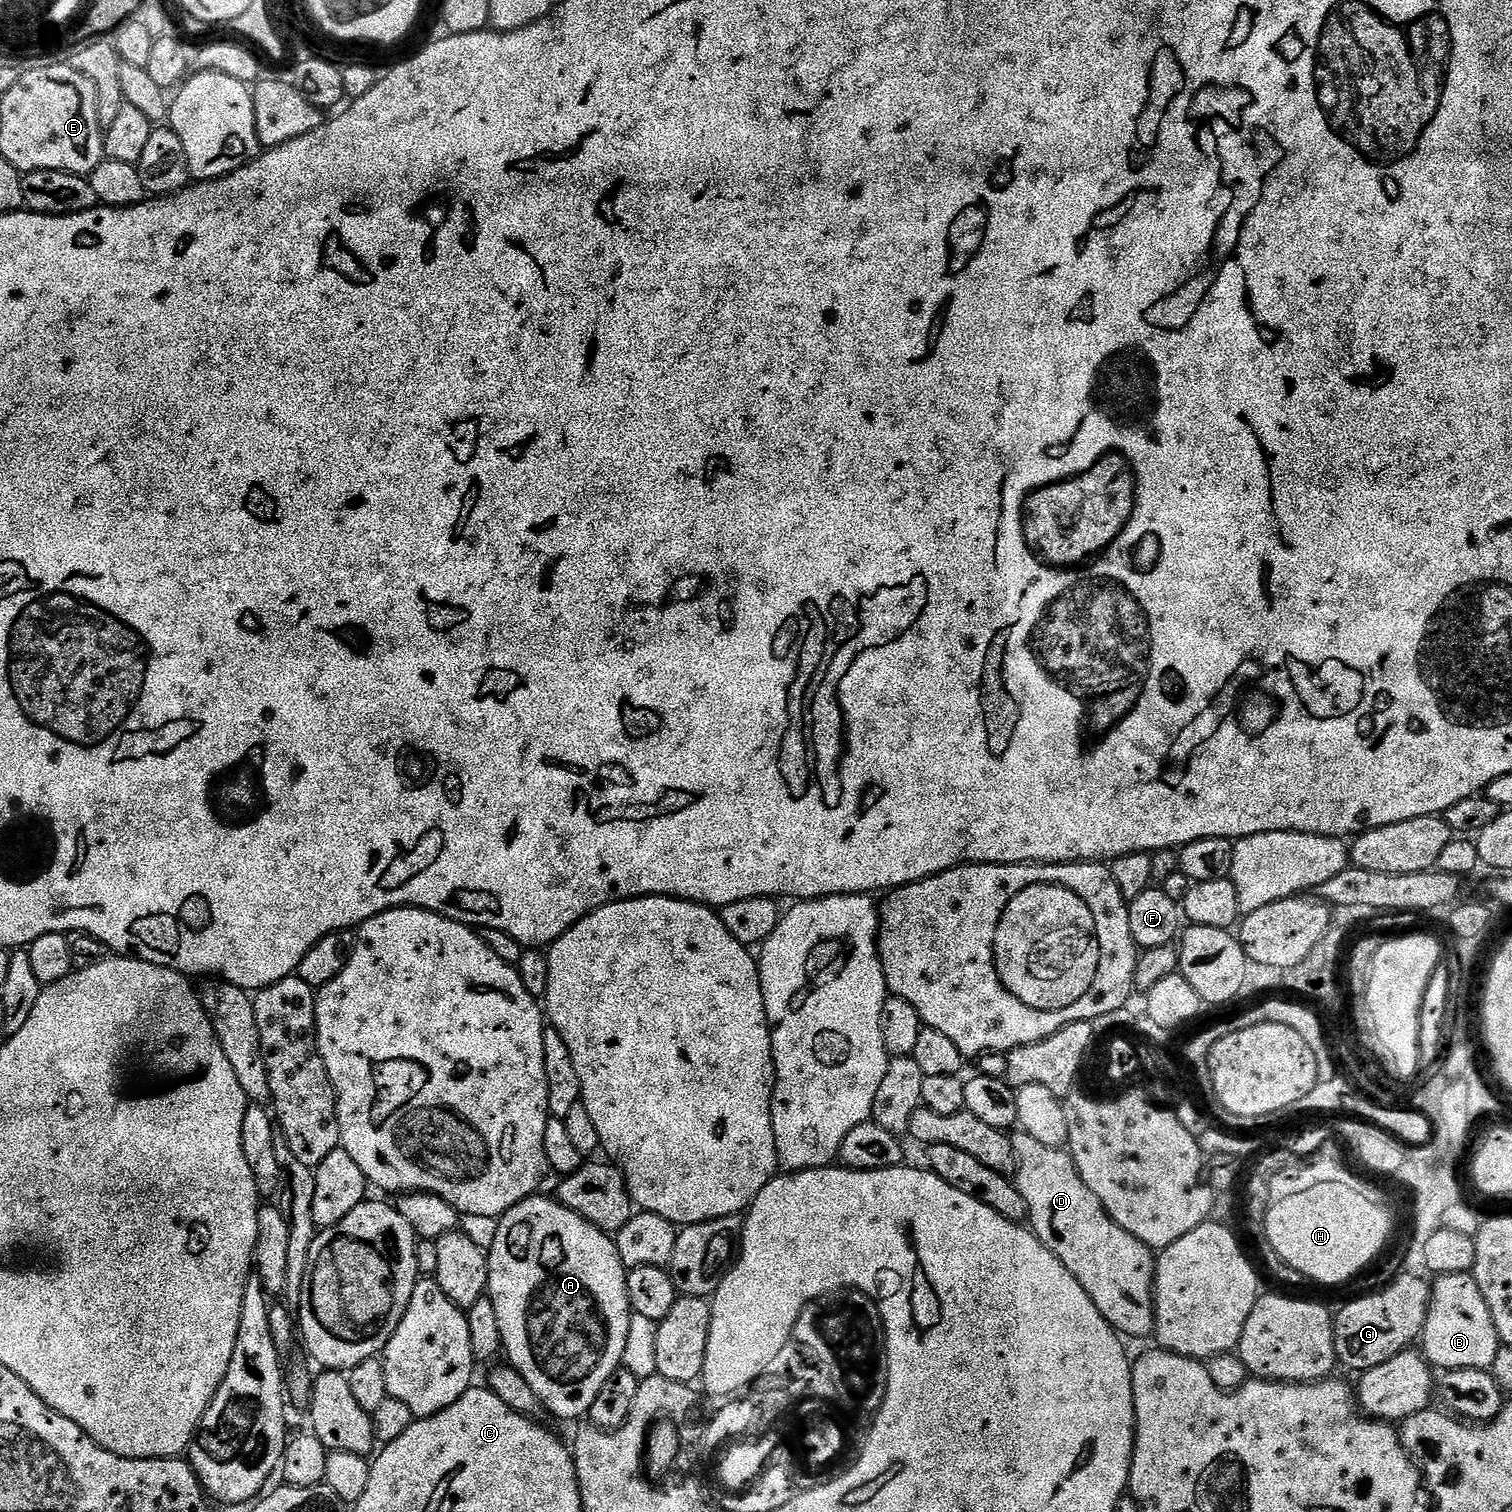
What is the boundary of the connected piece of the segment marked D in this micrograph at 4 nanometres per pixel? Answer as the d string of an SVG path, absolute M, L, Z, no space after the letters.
M1022 1130L1010 1136L1016 1155L1017 1190L1026 1198L1028 1220L1033 1232L1078 1278L1094 1306L1121 1337L1153 1335L1156 1327L1154 1285L1157 1257L1134 1234L1122 1230L1098 1202L1094 1190L1082 1182L1076 1164L1064 1148L1042 1146Z

